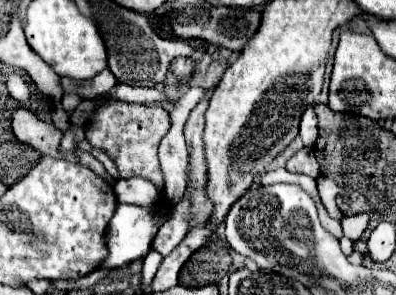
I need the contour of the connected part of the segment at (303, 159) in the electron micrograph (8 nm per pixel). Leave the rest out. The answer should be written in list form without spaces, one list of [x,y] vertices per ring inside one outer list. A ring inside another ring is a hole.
[[[304,147],[302,151],[298,151],[298,153],[286,163],[286,169],[288,169],[290,173],[306,173],[306,175],[310,175],[310,177],[314,177],[314,179],[320,175],[320,165],[318,165],[312,149],[306,149],[306,147]]]

